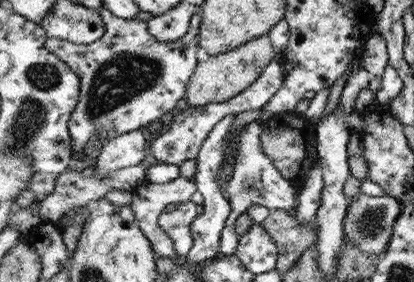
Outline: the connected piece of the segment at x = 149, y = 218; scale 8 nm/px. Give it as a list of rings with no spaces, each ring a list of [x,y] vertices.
[[[179,177],[178,179],[158,184],[147,182],[133,190],[131,207],[137,213],[141,228],[153,242],[153,248],[159,257],[170,257],[176,265],[185,263],[185,256],[179,256],[173,241],[160,229],[158,218],[161,211],[173,203],[188,203],[197,190],[196,177]]]

